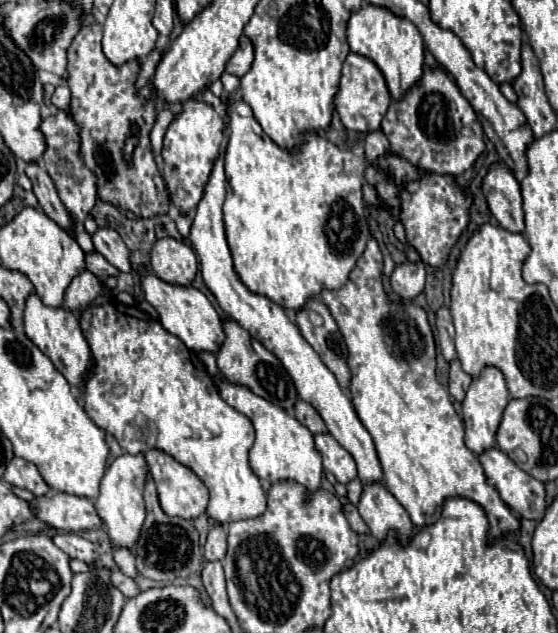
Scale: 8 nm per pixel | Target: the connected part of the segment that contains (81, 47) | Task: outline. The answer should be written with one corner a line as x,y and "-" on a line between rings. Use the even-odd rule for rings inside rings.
94,20
90,28
82,28
76,34
68,48
66,84
72,92
72,104
68,112
80,128
80,158
96,176
98,200
110,202
142,218
166,214
170,200
148,138
158,114
158,100
154,96
152,82
148,82
142,94
136,88
140,60
130,60
130,64
114,68
114,64
110,64
110,60
106,60
102,54
100,40
102,24
-
132,126
138,126
138,144
132,154
132,164
126,164
122,148
132,132

